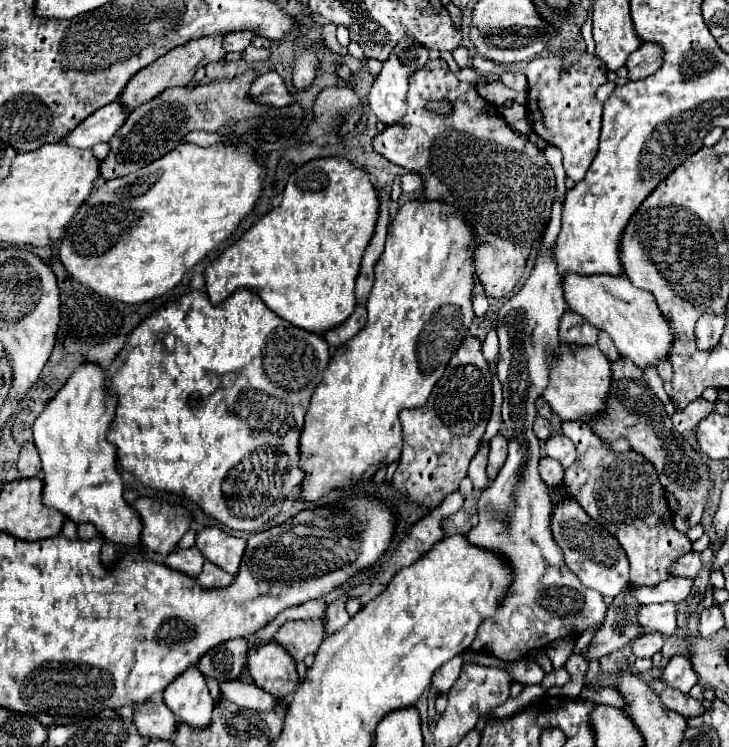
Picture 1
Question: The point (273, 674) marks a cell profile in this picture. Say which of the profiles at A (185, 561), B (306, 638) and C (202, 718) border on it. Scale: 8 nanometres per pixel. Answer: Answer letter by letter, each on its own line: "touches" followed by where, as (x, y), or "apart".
A: apart
B: touches (284, 650)
C: apart

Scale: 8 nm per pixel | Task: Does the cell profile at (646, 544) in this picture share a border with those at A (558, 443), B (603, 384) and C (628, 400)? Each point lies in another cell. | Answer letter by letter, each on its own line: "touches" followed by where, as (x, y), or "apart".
A: touches (573, 447)
B: touches (575, 420)
C: touches (653, 467)

